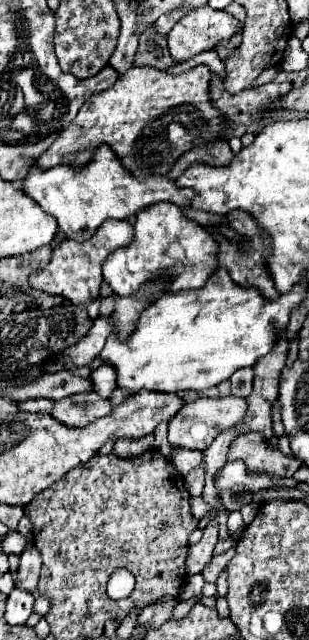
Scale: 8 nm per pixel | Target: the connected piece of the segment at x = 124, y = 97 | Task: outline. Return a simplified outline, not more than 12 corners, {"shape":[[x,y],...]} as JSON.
{"shape":[[130,67],[38,157],[166,175],[228,127],[210,69]]}

